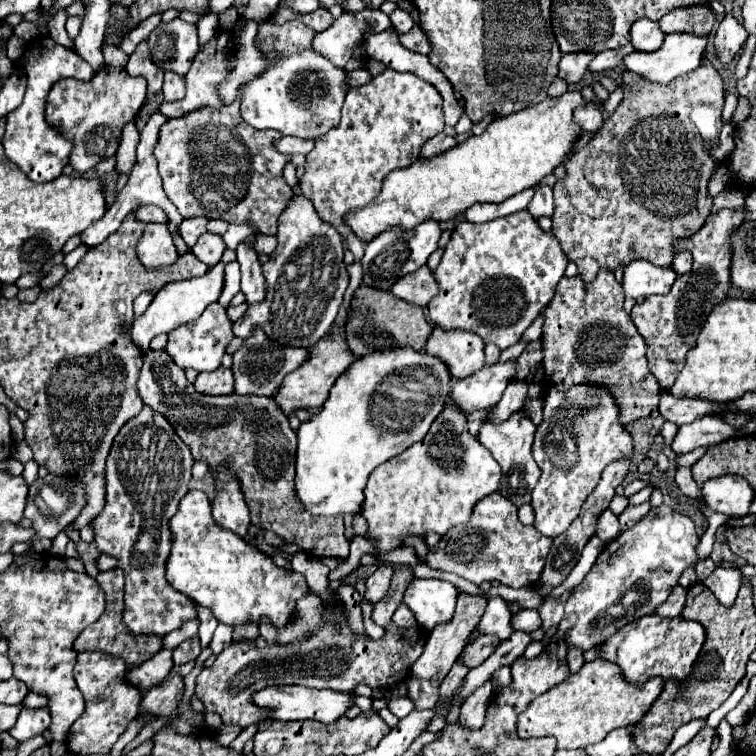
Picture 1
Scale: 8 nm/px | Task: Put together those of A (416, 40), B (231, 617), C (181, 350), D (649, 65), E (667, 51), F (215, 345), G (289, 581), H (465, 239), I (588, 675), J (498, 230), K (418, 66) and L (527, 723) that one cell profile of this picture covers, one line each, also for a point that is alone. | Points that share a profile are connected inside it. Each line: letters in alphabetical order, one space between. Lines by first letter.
A
B G
C F
D E
H J
I L
K

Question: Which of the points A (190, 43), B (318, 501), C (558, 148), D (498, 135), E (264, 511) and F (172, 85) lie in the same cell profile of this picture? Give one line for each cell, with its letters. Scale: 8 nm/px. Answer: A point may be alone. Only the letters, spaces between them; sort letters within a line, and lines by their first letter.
A
B
C D
E
F

